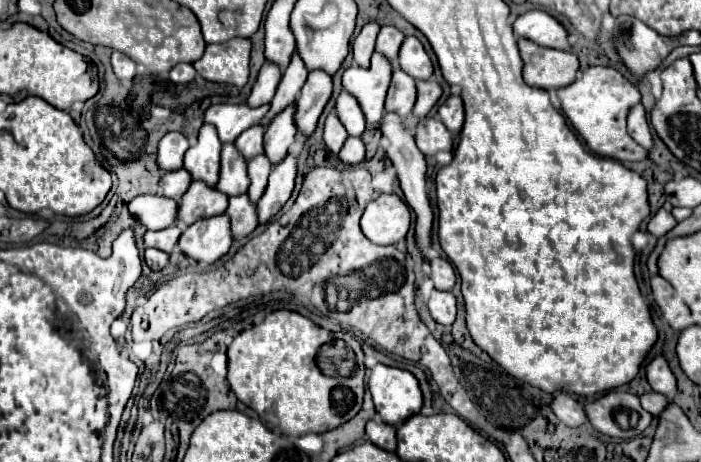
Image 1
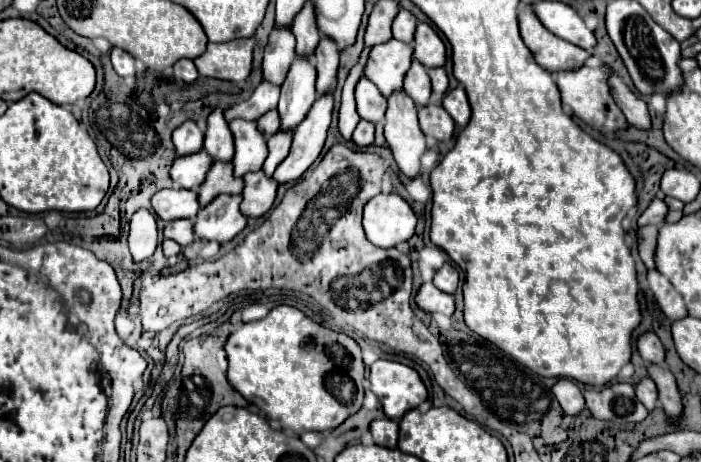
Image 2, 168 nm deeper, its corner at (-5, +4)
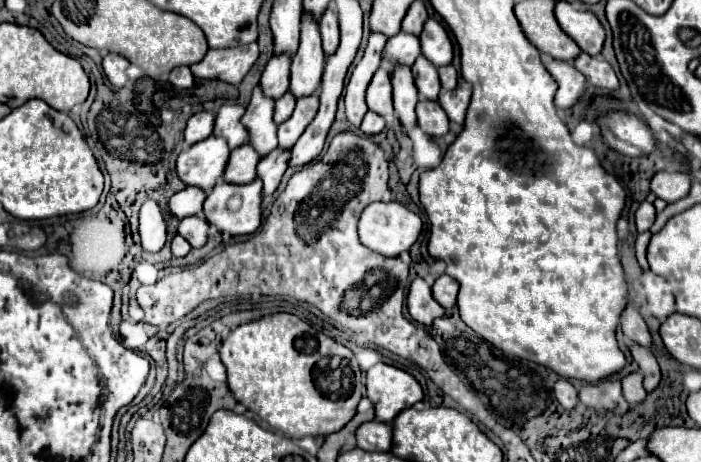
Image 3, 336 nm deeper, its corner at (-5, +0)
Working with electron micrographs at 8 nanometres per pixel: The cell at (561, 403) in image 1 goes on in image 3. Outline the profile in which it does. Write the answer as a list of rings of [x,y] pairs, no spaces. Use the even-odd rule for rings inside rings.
[[[558,379],[554,385],[554,395],[560,401],[560,405],[564,409],[574,409],[578,405],[578,391],[574,389],[572,383],[568,383],[566,379]]]

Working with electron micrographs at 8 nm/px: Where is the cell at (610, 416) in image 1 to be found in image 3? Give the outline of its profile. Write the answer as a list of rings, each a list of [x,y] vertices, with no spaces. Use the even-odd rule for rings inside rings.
[[[602,381],[596,385],[584,385],[578,393],[580,403],[586,407],[602,407],[616,415],[624,415],[630,411],[630,403],[622,395],[622,385],[618,381]]]

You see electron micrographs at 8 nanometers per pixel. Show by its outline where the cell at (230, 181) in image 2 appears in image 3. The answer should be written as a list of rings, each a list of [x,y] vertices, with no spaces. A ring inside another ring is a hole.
[[[244,143],[242,147],[238,147],[236,151],[230,153],[222,181],[232,183],[232,185],[252,183],[252,179],[256,179],[258,161],[260,161],[260,157],[256,155],[256,151],[252,151],[252,147],[248,143]]]

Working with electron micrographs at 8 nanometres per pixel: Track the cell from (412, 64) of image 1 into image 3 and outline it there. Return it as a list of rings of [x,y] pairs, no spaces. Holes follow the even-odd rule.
[[[428,19],[420,33],[422,55],[434,63],[436,67],[448,65],[452,61],[452,43],[444,31],[444,27],[436,19]]]

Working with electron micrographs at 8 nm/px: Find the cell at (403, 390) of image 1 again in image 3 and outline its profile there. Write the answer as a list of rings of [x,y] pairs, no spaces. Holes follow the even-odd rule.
[[[378,363],[368,369],[366,395],[374,403],[376,419],[390,423],[400,411],[422,401],[420,383],[406,371]]]

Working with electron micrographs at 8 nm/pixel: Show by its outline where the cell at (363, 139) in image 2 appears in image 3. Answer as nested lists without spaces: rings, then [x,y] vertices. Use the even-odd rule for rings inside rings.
[[[368,111],[362,125],[360,125],[360,131],[370,137],[370,135],[378,135],[382,129],[384,129],[384,119],[380,119],[380,115]]]

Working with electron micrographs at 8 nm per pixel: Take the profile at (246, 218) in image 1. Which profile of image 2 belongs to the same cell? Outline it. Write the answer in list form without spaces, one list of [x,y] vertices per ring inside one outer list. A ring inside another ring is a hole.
[[[252,171],[248,175],[244,175],[244,181],[246,181],[246,187],[242,191],[242,213],[248,217],[248,223],[252,225],[258,217],[262,217],[274,203],[276,199],[276,187],[278,183],[264,175],[264,171]]]

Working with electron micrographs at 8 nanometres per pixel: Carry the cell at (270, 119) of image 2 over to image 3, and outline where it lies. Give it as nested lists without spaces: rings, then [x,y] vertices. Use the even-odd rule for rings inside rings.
[[[288,93],[282,95],[282,99],[278,99],[278,101],[276,101],[276,107],[274,107],[274,123],[276,123],[276,125],[284,123],[284,121],[292,115],[294,105],[296,105],[296,101],[292,99],[292,95],[288,95]]]

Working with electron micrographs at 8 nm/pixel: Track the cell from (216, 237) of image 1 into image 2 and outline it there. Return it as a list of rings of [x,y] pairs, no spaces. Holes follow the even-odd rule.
[[[218,195],[202,207],[194,219],[194,231],[200,239],[226,243],[246,227],[246,215],[240,211],[242,195]]]

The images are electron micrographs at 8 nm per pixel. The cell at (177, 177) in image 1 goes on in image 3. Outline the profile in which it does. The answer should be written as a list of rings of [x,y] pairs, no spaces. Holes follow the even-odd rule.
[[[210,135],[202,143],[186,147],[176,161],[176,173],[184,185],[196,185],[204,193],[212,191],[222,177],[230,149],[224,139]]]

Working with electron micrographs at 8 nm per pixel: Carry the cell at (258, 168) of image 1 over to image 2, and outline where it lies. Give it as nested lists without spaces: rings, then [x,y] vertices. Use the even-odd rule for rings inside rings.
[[[276,131],[276,135],[270,135],[268,137],[268,157],[264,161],[264,171],[266,175],[272,175],[274,169],[278,167],[280,161],[286,159],[288,151],[290,151],[290,145],[292,145],[292,131]]]

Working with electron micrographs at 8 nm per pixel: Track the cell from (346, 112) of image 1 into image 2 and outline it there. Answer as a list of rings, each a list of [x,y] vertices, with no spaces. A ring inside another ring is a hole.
[[[362,77],[356,85],[356,103],[358,103],[358,115],[370,123],[378,123],[384,120],[386,112],[386,99],[380,95],[378,87]]]

